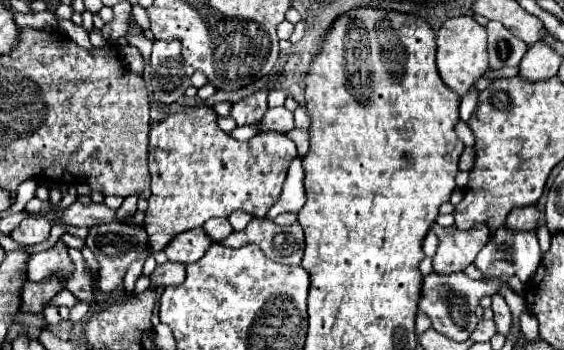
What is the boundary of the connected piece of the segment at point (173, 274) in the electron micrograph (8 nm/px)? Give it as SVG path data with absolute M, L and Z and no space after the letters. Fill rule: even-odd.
M166 262L162 266L156 266L156 270L152 272L150 276L150 286L152 290L156 292L162 292L164 288L168 286L180 286L186 278L186 272L184 272L184 264L172 264L172 262Z

